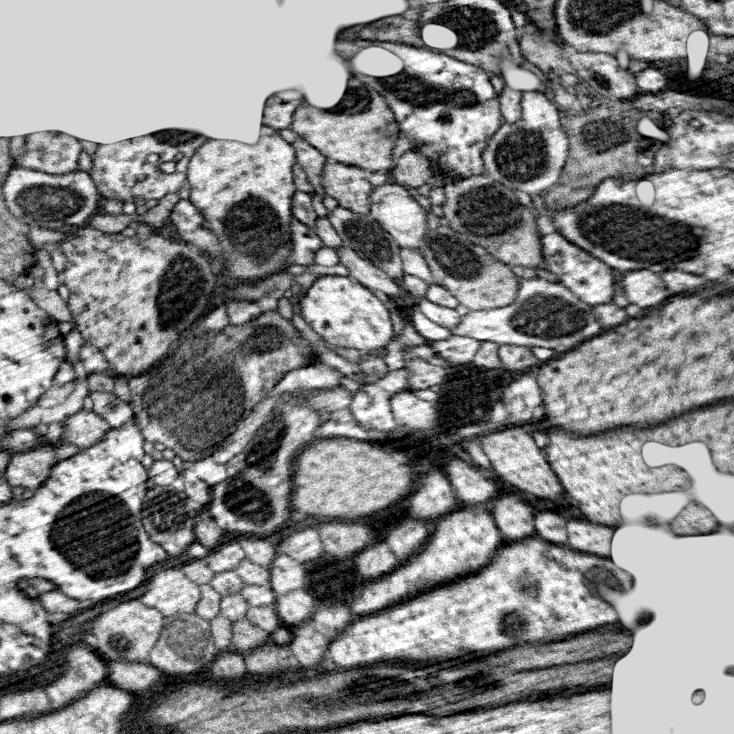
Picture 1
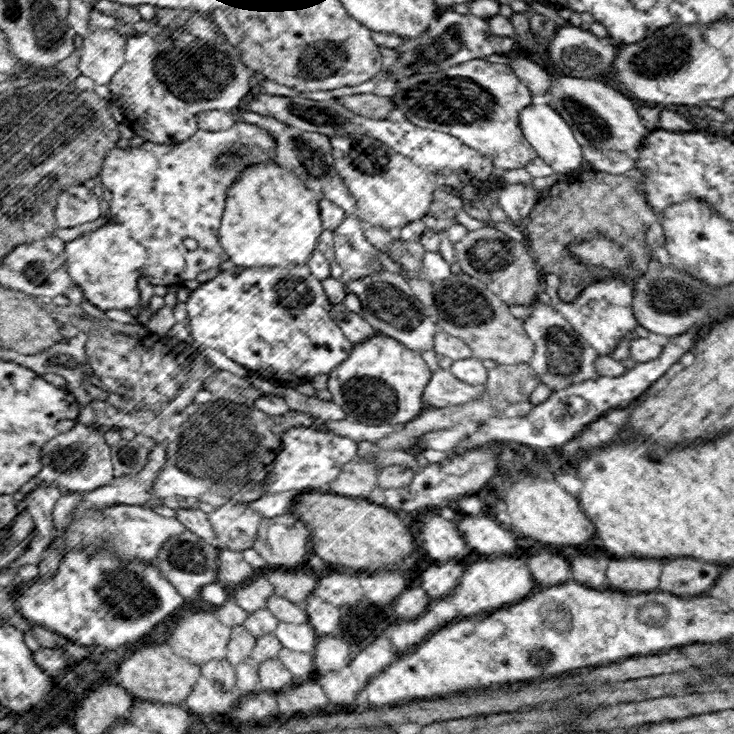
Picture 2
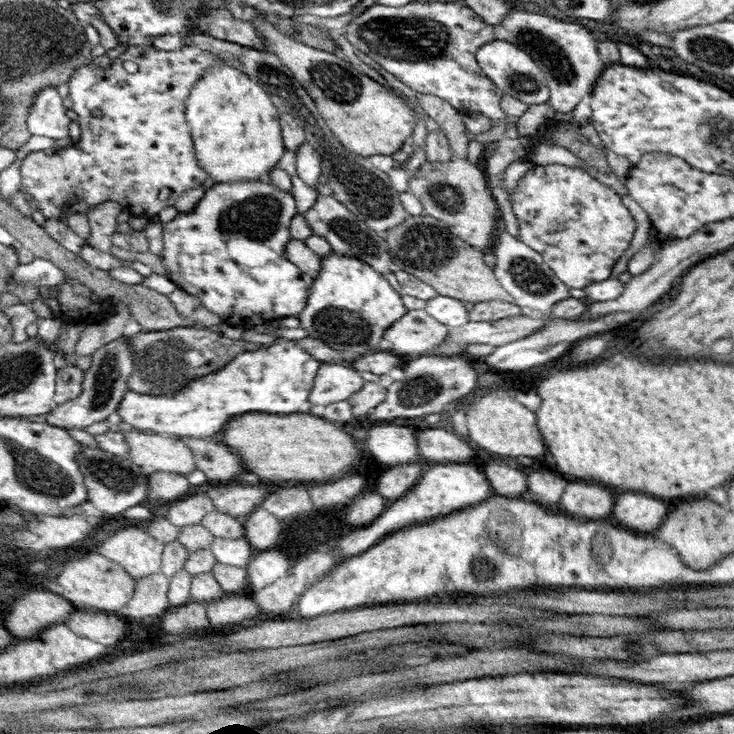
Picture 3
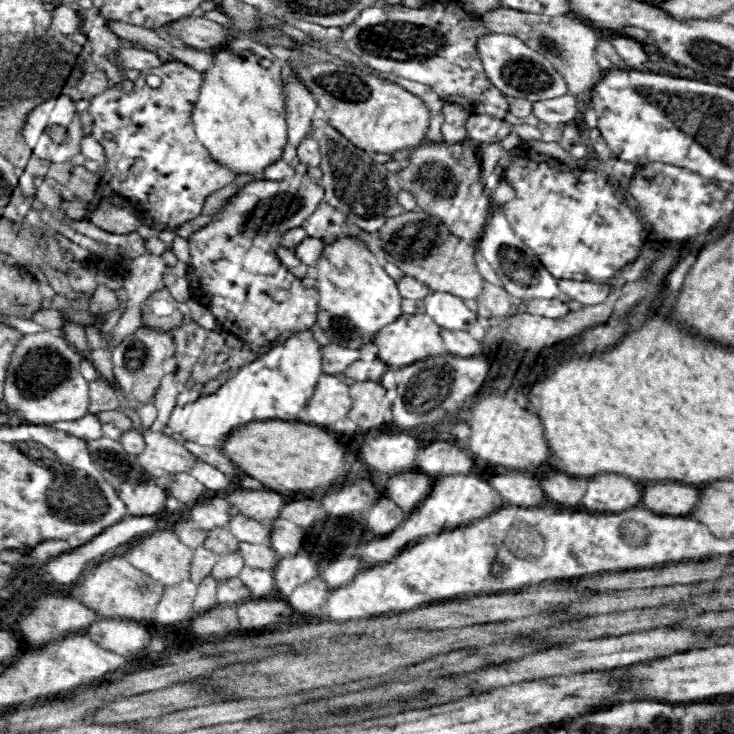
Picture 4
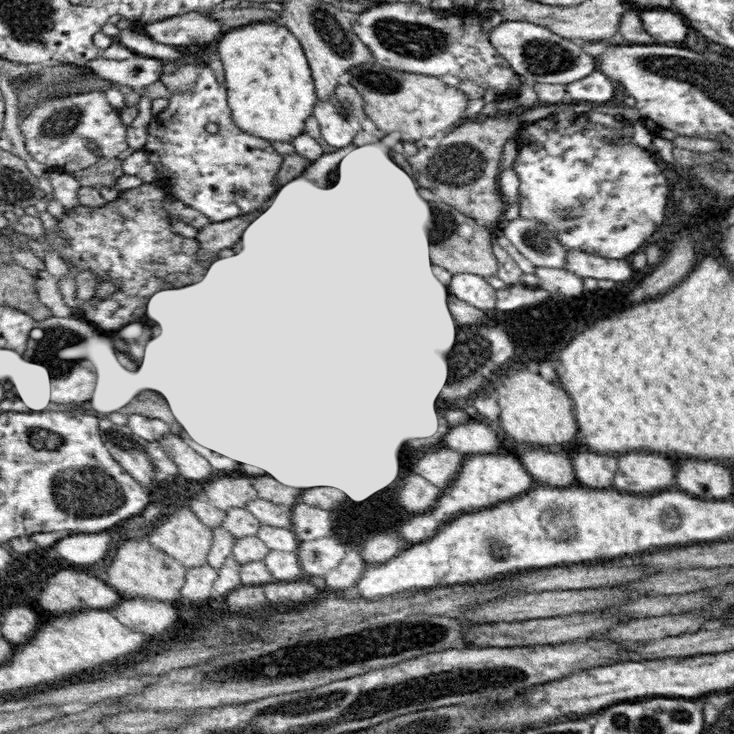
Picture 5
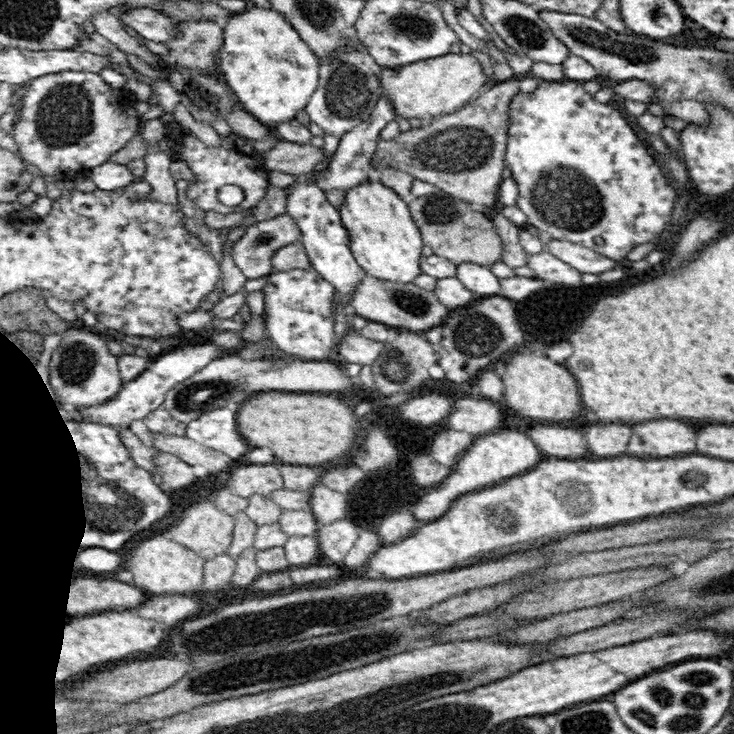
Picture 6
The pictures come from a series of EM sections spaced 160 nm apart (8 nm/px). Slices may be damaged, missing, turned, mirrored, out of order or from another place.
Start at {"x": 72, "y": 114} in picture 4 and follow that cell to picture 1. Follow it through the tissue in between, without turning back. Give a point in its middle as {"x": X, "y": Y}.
{"x": 53, "y": 148}

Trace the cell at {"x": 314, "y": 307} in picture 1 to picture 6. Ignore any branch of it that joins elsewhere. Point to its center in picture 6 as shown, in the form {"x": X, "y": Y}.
{"x": 387, "y": 242}

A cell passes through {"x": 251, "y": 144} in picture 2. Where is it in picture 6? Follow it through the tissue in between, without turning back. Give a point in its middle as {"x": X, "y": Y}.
{"x": 236, "y": 162}

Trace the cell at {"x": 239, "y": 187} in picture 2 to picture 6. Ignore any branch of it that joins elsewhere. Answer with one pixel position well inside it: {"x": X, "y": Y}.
{"x": 266, "y": 62}

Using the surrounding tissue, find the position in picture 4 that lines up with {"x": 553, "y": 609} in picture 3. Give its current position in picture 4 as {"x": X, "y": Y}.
{"x": 582, "y": 607}

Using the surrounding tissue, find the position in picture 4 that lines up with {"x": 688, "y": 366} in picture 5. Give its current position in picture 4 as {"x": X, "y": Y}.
{"x": 658, "y": 389}

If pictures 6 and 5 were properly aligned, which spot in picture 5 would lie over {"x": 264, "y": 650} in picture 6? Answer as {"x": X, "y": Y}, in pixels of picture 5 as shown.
{"x": 238, "y": 653}

